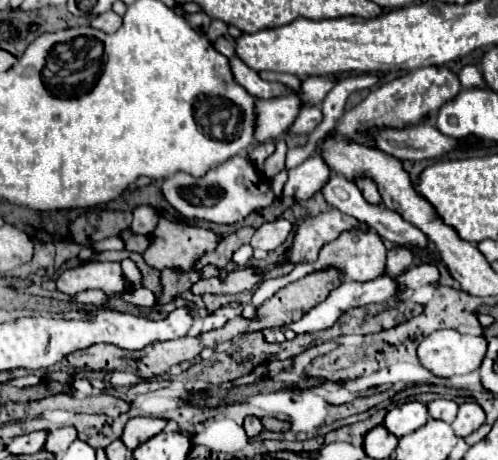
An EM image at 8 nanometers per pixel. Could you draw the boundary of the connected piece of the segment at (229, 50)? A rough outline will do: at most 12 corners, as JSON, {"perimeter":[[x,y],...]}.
{"perimeter":[[224,36],[214,47],[227,58],[236,56],[234,44]]}

